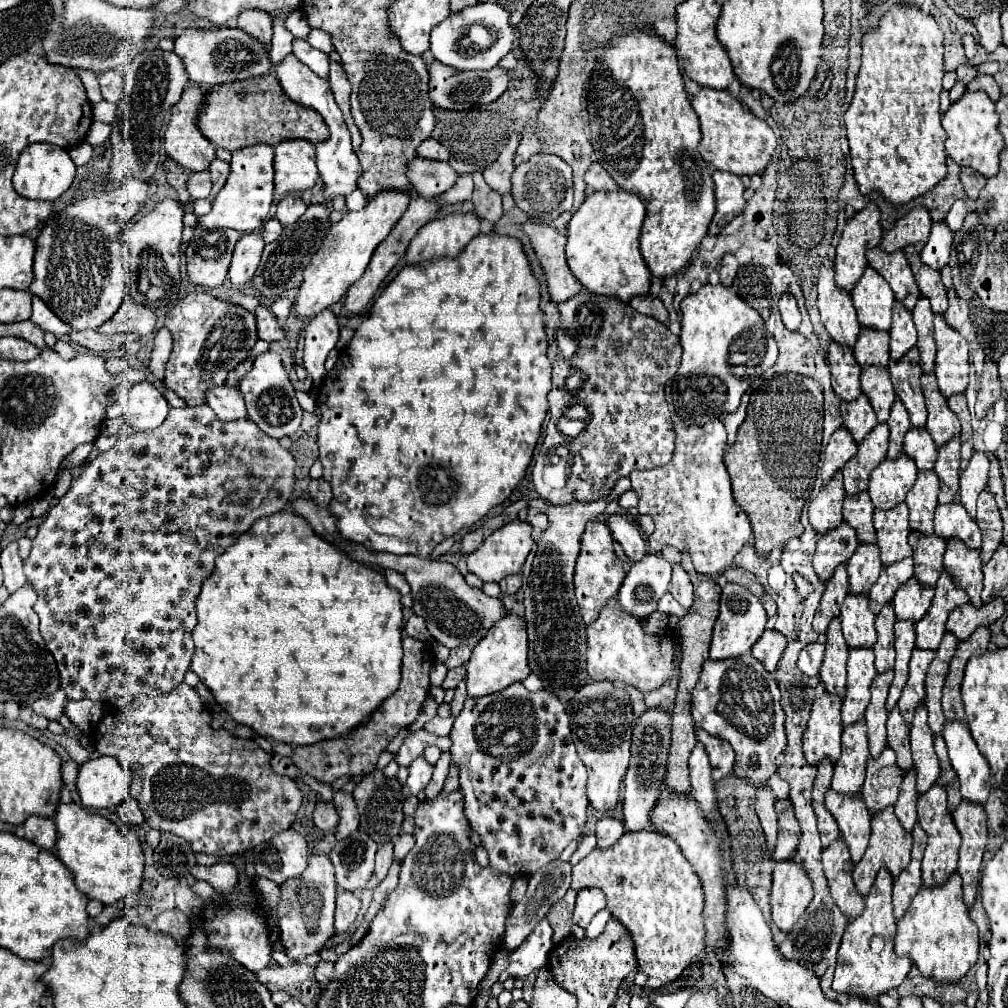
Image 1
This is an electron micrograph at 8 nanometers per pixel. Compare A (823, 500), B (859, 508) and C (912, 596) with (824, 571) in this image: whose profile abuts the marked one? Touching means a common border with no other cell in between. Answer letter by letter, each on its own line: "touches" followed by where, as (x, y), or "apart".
A: touches (832, 529)
B: touches (853, 529)
C: apart

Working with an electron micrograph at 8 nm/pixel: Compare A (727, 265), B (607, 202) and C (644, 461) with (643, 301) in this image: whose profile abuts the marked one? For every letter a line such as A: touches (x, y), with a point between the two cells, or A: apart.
A: apart
B: touches (638, 294)
C: touches (646, 314)

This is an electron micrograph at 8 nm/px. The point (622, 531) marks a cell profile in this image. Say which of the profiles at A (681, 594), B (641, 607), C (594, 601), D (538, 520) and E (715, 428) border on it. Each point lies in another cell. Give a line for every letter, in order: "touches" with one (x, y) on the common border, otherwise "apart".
A: apart
B: touches (639, 558)
C: touches (609, 530)
D: apart
E: touches (647, 543)

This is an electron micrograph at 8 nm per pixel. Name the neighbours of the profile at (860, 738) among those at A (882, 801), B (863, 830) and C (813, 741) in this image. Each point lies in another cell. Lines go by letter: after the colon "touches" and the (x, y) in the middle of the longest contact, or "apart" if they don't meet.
A: touches (865, 775)
B: touches (843, 792)
C: touches (841, 745)

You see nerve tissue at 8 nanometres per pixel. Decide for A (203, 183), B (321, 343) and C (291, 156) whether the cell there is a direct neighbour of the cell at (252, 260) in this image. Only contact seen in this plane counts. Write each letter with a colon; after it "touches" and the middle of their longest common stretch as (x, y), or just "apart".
A: apart
B: apart
C: apart

